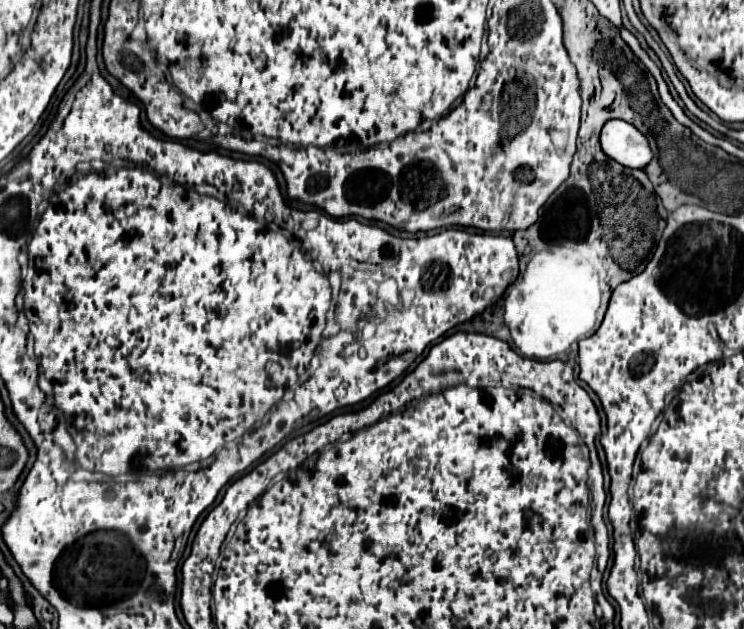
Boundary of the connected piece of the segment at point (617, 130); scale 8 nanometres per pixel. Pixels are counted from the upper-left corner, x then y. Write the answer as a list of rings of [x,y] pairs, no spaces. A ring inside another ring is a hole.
[[[624,120],[606,122],[606,126],[602,128],[600,144],[602,144],[602,150],[612,160],[628,168],[644,170],[654,158],[648,138],[636,126]]]

